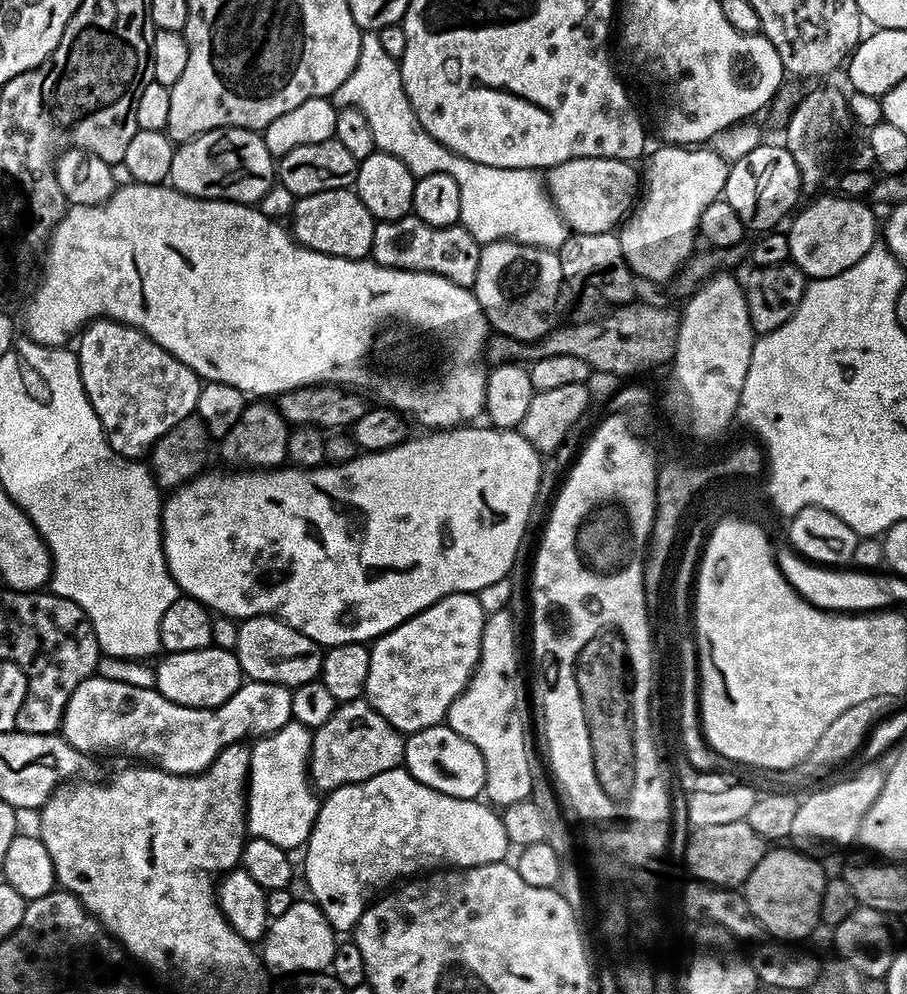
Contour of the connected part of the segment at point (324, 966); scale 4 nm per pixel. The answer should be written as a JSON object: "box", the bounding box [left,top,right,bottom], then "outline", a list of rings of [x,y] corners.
{"box":[262,898,338,978],"outline":[[[296,898],[286,914],[278,914],[269,923],[262,941],[262,959],[269,973],[277,972],[287,978],[297,974],[324,974],[331,969],[337,945],[338,933],[330,926],[326,914],[322,914],[322,910],[311,899]]]}

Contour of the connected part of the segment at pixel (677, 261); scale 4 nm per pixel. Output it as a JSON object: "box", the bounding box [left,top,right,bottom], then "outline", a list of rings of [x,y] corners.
{"box":[618,146,730,284],"outline":[[[712,146],[659,147],[647,153],[648,165],[642,168],[642,195],[618,228],[622,254],[628,267],[641,281],[656,284],[662,280],[671,281],[679,271],[680,265],[692,255],[692,243],[695,242],[696,236],[698,240],[700,215],[710,202],[723,193],[730,167],[729,161],[722,159]]]}

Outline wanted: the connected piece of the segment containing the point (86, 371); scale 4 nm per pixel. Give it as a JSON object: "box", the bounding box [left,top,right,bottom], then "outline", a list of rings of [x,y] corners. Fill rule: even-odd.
{"box":[78,320,202,460],"outline":[[[93,320],[78,337],[78,355],[82,386],[86,390],[86,398],[90,398],[90,406],[94,406],[94,414],[98,414],[98,422],[102,422],[106,438],[110,446],[118,454],[129,456],[131,460],[140,460],[151,453],[152,448],[182,418],[193,415],[198,402],[198,394],[202,381],[190,366],[178,362],[174,354],[162,350],[158,342],[151,340],[145,332],[139,332],[129,324],[120,324],[117,320]]]}

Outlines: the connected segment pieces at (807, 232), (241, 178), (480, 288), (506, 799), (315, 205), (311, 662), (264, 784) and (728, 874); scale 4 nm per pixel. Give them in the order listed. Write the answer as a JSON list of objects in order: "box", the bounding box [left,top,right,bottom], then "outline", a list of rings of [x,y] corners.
[{"box":[786,194,877,280],"outline":[[[848,194],[820,196],[808,205],[805,203],[791,217],[792,229],[786,232],[790,242],[790,260],[802,269],[805,277],[821,280],[842,274],[842,270],[850,270],[854,262],[873,251],[877,243],[876,220],[863,202],[863,199]]]},{"box":[168,128,274,205],"outline":[[[219,128],[185,140],[177,147],[174,162],[170,162],[168,180],[171,187],[187,196],[255,205],[274,182],[274,158],[270,150],[266,150],[266,142],[259,131]]]},{"box":[471,239,562,342],"outline":[[[506,239],[481,247],[478,274],[471,289],[497,333],[521,342],[539,342],[550,331],[548,319],[560,304],[561,286],[562,262],[553,249]]]},{"box":[446,611,531,810],"outline":[[[511,611],[487,613],[484,629],[482,630],[482,646],[480,647],[480,661],[477,662],[475,670],[472,671],[471,678],[468,679],[468,685],[462,690],[462,694],[458,694],[458,698],[454,698],[454,702],[450,706],[446,717],[448,727],[454,730],[454,734],[462,734],[462,738],[466,738],[466,742],[474,742],[474,746],[478,746],[478,754],[482,754],[482,762],[486,762],[486,782],[484,783],[483,795],[486,797],[489,805],[495,806],[497,809],[503,810],[514,802],[522,802],[527,800],[531,794],[531,780],[529,755],[525,753],[525,735],[526,723],[524,723],[524,708],[519,704],[520,699],[524,696],[524,690],[520,686],[520,644],[516,641],[516,620],[511,616]]]},{"box":[290,188,378,260],"outline":[[[352,188],[322,190],[322,194],[299,197],[292,208],[290,222],[292,237],[303,248],[347,260],[362,260],[371,253],[378,223]]]},{"box":[234,616,324,689],"outline":[[[255,616],[239,621],[238,642],[234,651],[248,680],[281,684],[291,689],[317,679],[324,661],[321,645],[276,616]]]},{"box":[246,722,320,850],"outline":[[[289,722],[277,732],[259,737],[251,745],[246,801],[249,837],[265,839],[287,850],[300,850],[307,845],[320,809],[320,800],[310,783],[312,734],[313,729]]]},{"box":[684,820,766,889],"outline":[[[747,820],[725,822],[723,826],[702,826],[691,834],[688,849],[684,852],[688,868],[697,881],[717,888],[735,889],[743,885],[766,851],[765,839],[750,827]]]}]

